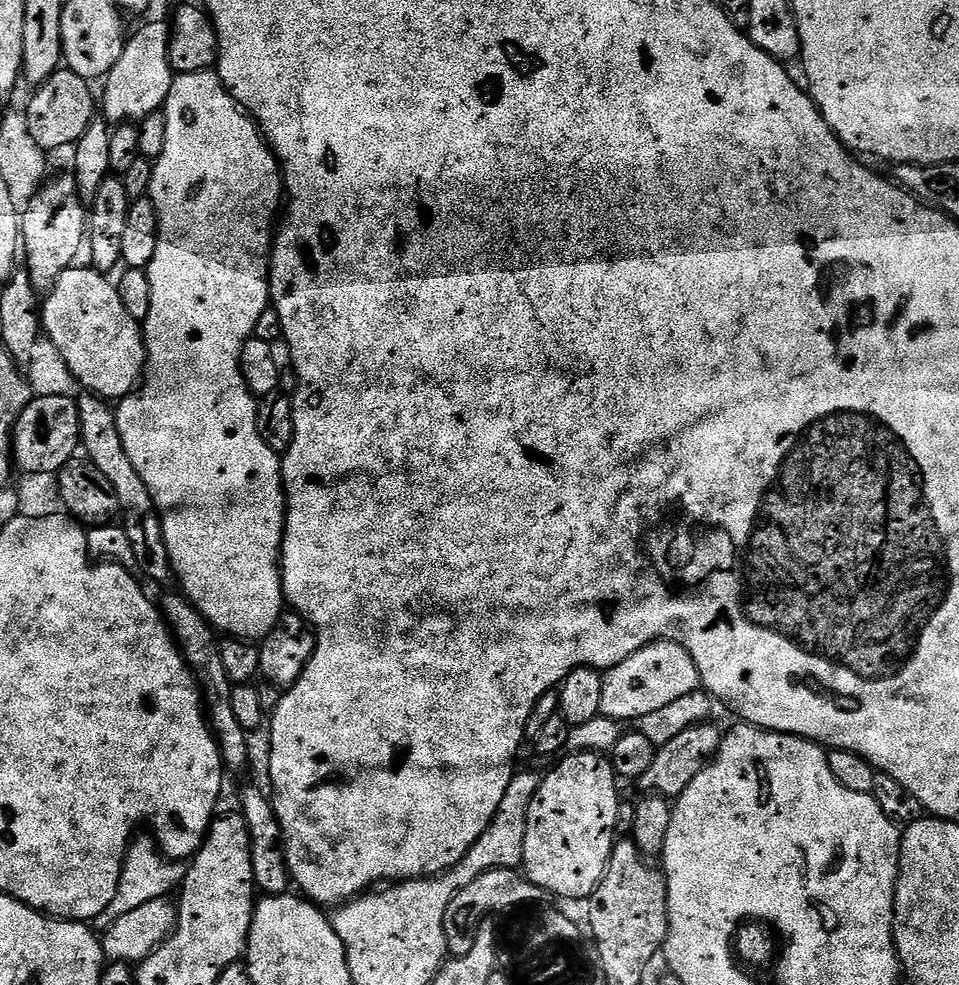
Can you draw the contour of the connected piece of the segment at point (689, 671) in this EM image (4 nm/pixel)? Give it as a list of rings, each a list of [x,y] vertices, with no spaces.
[[[657,640],[645,648],[637,648],[634,654],[622,662],[613,664],[603,673],[601,716],[621,718],[639,717],[645,712],[658,710],[661,704],[674,702],[686,694],[697,691],[698,673],[691,651],[678,646],[674,640]]]

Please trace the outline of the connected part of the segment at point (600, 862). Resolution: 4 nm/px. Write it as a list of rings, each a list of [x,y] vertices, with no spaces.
[[[573,752],[565,755],[548,773],[543,773],[538,794],[530,802],[526,822],[523,875],[535,884],[541,893],[561,896],[564,900],[587,901],[602,882],[612,845],[617,839],[616,823],[620,820],[620,792],[616,789],[618,777],[611,759],[599,752]]]

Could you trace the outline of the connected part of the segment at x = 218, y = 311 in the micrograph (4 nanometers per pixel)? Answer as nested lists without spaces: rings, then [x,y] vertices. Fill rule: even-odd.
[[[215,71],[177,75],[170,86],[170,94],[162,111],[166,118],[166,150],[162,150],[162,154],[154,162],[150,193],[160,219],[160,237],[158,250],[154,250],[154,258],[146,269],[150,278],[150,314],[142,321],[148,362],[136,391],[119,401],[115,409],[116,425],[118,434],[122,434],[122,446],[126,446],[130,462],[134,462],[134,470],[142,474],[142,482],[146,482],[156,503],[172,570],[175,579],[177,581],[180,579],[179,591],[208,619],[208,623],[217,633],[227,634],[237,640],[260,642],[271,634],[276,623],[286,612],[282,579],[286,497],[282,460],[277,452],[266,446],[266,442],[262,442],[258,434],[256,421],[258,400],[243,378],[240,355],[243,344],[254,336],[258,318],[262,318],[264,311],[270,307],[270,253],[274,248],[272,219],[280,208],[280,196],[285,195],[282,164],[277,160],[275,151],[261,132],[259,123],[237,104],[235,95],[229,91],[225,81],[221,80]]]

